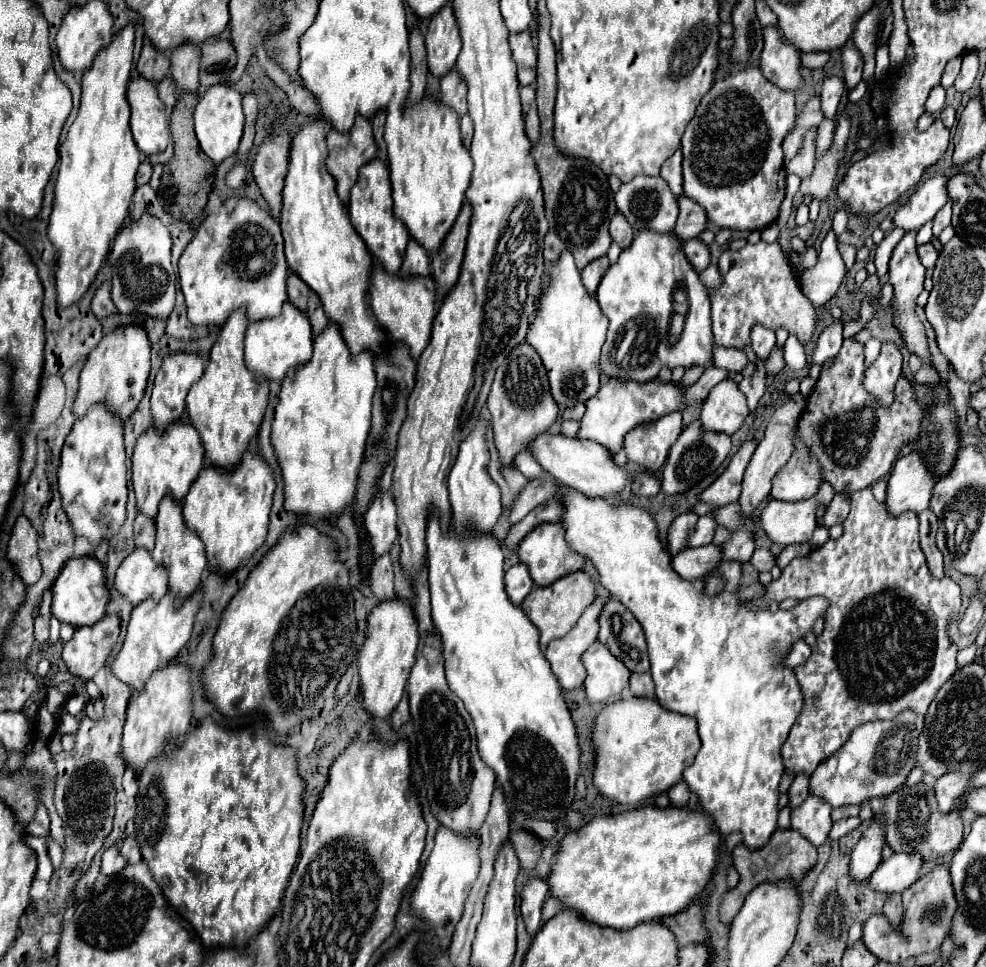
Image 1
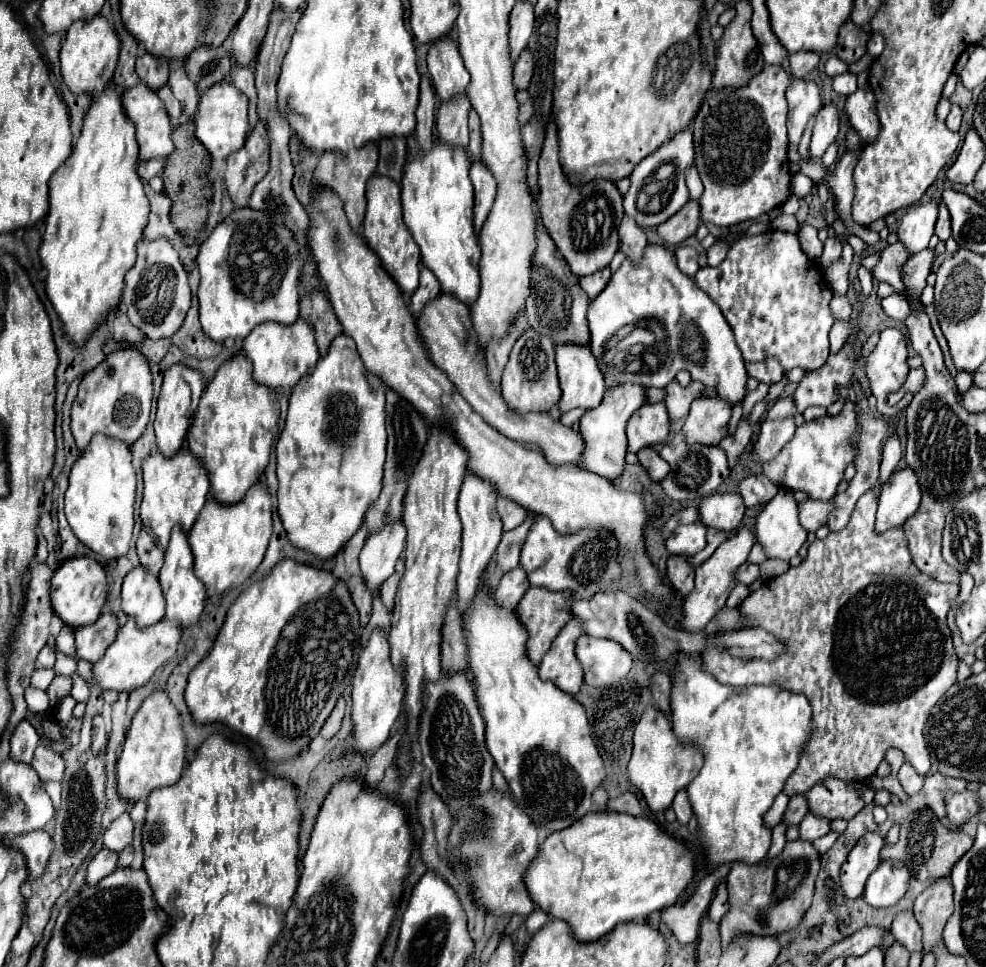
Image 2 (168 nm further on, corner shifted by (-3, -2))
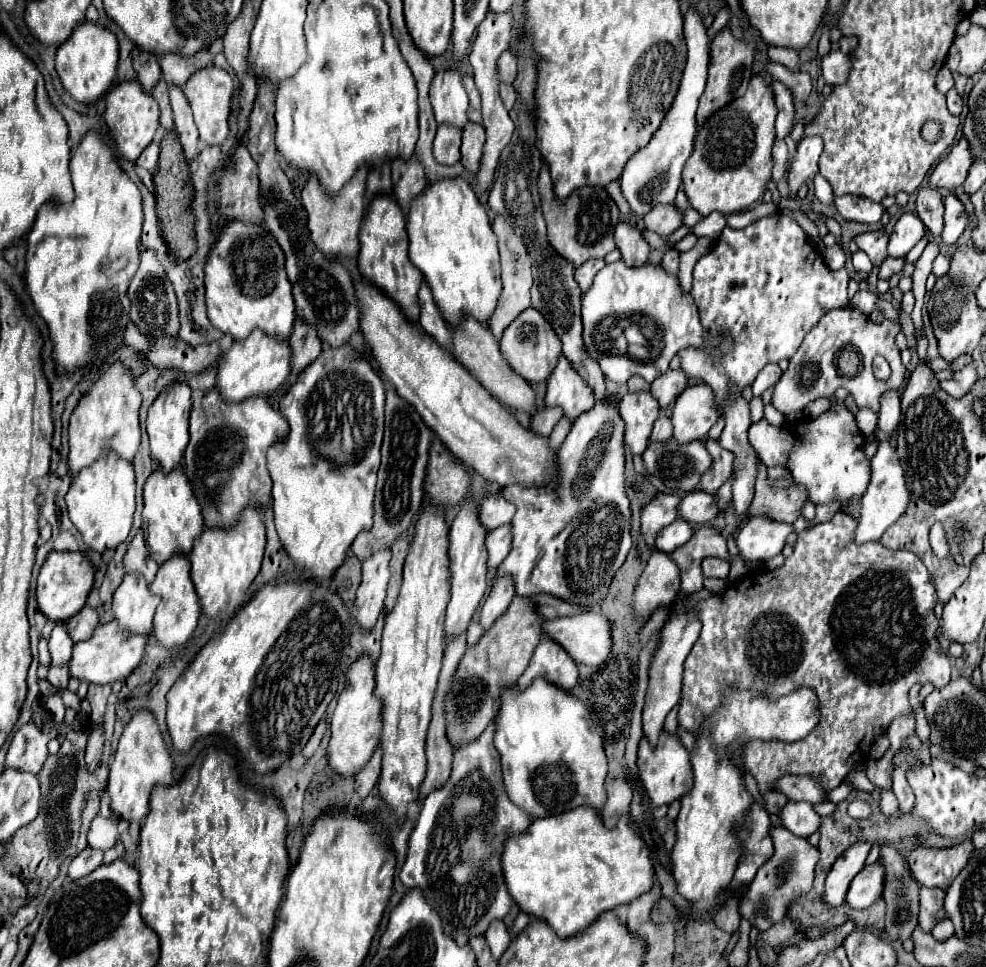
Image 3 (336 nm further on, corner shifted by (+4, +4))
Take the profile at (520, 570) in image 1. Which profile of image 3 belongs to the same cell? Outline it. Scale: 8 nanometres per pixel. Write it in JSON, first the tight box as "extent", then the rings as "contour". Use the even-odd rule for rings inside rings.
{"extent":[480,579,516,631],"contour":[[[496,579],[494,587],[480,611],[480,625],[484,631],[488,631],[492,627],[492,623],[508,609],[514,595],[516,595],[516,591],[514,591],[512,579]]]}

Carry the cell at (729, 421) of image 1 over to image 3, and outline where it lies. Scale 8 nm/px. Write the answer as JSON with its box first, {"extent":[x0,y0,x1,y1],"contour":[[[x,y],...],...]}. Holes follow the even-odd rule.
{"extent":[672,385,718,443],"contour":[[[708,385],[688,387],[674,405],[672,423],[674,439],[678,443],[690,443],[706,437],[710,427],[718,421],[718,409],[712,405],[712,389]]]}

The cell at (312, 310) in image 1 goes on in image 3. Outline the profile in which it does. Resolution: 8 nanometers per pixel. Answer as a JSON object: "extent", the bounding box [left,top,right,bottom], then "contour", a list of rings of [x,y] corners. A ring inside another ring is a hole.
{"extent":[290,319,322,375],"contour":[[[296,319],[294,331],[290,335],[290,347],[292,347],[292,375],[298,375],[320,355],[322,341],[316,335],[314,327],[308,327],[308,323],[300,323]]]}

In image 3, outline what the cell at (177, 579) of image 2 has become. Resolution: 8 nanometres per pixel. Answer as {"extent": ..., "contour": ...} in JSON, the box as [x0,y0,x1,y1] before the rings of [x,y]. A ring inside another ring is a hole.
{"extent":[150,555,200,649],"contour":[[[182,555],[168,559],[168,563],[164,563],[158,569],[158,575],[156,575],[154,583],[150,585],[150,593],[160,597],[160,605],[158,605],[158,611],[154,617],[154,637],[166,649],[184,645],[192,637],[192,633],[198,625],[198,617],[200,617],[200,603],[198,603],[198,595],[194,591],[194,583],[190,579],[188,559]]]}

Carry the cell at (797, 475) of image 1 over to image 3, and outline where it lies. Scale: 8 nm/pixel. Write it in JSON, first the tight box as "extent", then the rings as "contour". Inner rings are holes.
{"extent":[780,401,872,503],"contour":[[[834,401],[832,409],[818,417],[782,429],[794,435],[794,445],[788,451],[788,461],[780,465],[788,465],[794,483],[806,487],[812,503],[846,503],[850,499],[860,499],[866,493],[872,475],[870,459],[864,453],[866,439],[856,427],[854,415],[844,407],[842,401]]]}

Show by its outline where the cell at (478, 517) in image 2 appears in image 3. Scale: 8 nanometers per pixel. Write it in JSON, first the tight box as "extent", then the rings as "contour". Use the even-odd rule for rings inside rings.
{"extent":[444,501,486,641],"contour":[[[464,501],[460,505],[460,513],[454,519],[454,525],[450,529],[450,603],[446,609],[446,623],[444,623],[444,641],[452,641],[466,633],[468,623],[480,605],[480,599],[486,593],[486,531],[476,523],[476,503]]]}

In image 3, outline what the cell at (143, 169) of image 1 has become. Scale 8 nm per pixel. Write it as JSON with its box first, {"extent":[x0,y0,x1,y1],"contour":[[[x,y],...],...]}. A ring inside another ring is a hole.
{"extent":[136,139,160,173],"contour":[[[156,139],[154,143],[150,143],[150,145],[144,149],[144,153],[138,157],[136,165],[138,165],[138,167],[144,167],[144,169],[148,169],[148,171],[152,173],[152,171],[156,169],[158,155],[160,155],[160,145],[158,145],[158,139]]]}

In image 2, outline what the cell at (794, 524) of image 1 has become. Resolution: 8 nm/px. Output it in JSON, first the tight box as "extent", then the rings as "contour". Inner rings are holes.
{"extent":[755,489,807,561],"contour":[[[779,489],[765,505],[757,517],[755,535],[769,559],[789,561],[797,555],[799,547],[807,541],[807,529],[799,523],[799,503],[791,491]]]}

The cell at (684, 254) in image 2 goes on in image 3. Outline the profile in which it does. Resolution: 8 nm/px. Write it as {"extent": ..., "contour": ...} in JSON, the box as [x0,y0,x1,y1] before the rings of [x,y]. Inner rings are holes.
{"extent":[660,249,680,275],"contour":[[[670,249],[668,253],[664,253],[660,265],[662,265],[670,275],[676,275],[676,273],[678,273],[678,257],[680,257],[680,253],[678,253],[676,249]]]}

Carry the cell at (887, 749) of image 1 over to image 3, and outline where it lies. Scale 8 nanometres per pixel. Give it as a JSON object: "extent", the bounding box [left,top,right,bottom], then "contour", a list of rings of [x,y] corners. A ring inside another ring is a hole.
{"extent":[776,775,826,803],"contour":[[[784,775],[784,779],[776,781],[776,791],[784,793],[788,799],[792,801],[806,801],[806,803],[818,803],[822,799],[826,799],[824,789],[808,777],[800,777],[800,775]]]}

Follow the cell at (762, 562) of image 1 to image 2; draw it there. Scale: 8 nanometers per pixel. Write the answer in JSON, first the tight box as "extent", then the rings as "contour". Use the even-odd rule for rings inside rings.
{"extent":[737,563,759,585],"contour":[[[743,563],[743,565],[737,569],[737,581],[739,581],[739,583],[751,585],[755,579],[759,579],[759,565]]]}

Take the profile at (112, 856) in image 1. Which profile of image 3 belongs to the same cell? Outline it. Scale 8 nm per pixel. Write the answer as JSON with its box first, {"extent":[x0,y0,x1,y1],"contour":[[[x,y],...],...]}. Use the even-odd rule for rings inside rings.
{"extent":[68,847,102,879],"contour":[[[86,847],[80,855],[74,857],[74,861],[70,863],[68,867],[68,877],[70,879],[80,879],[88,873],[92,873],[98,865],[102,865],[102,851],[96,851],[96,849],[90,849]]]}

